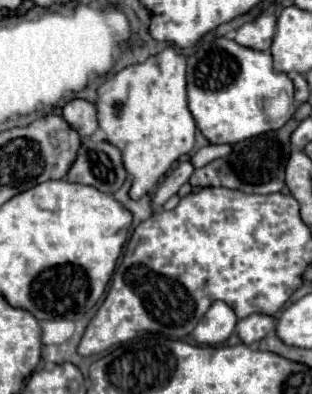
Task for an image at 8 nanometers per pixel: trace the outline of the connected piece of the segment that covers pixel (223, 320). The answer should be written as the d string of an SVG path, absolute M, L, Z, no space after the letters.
M214 301L214 305L210 305L210 309L202 317L202 321L196 325L194 339L196 339L196 343L202 343L202 345L224 343L232 335L236 321L238 319L236 319L234 311L226 303Z

